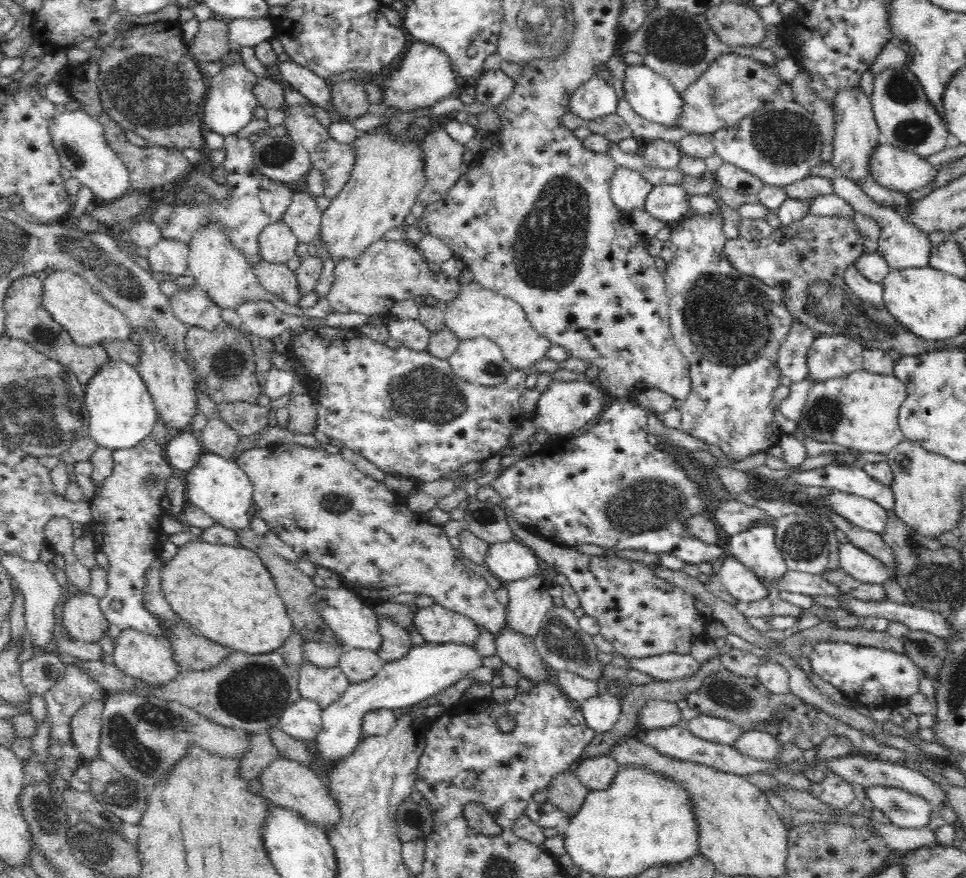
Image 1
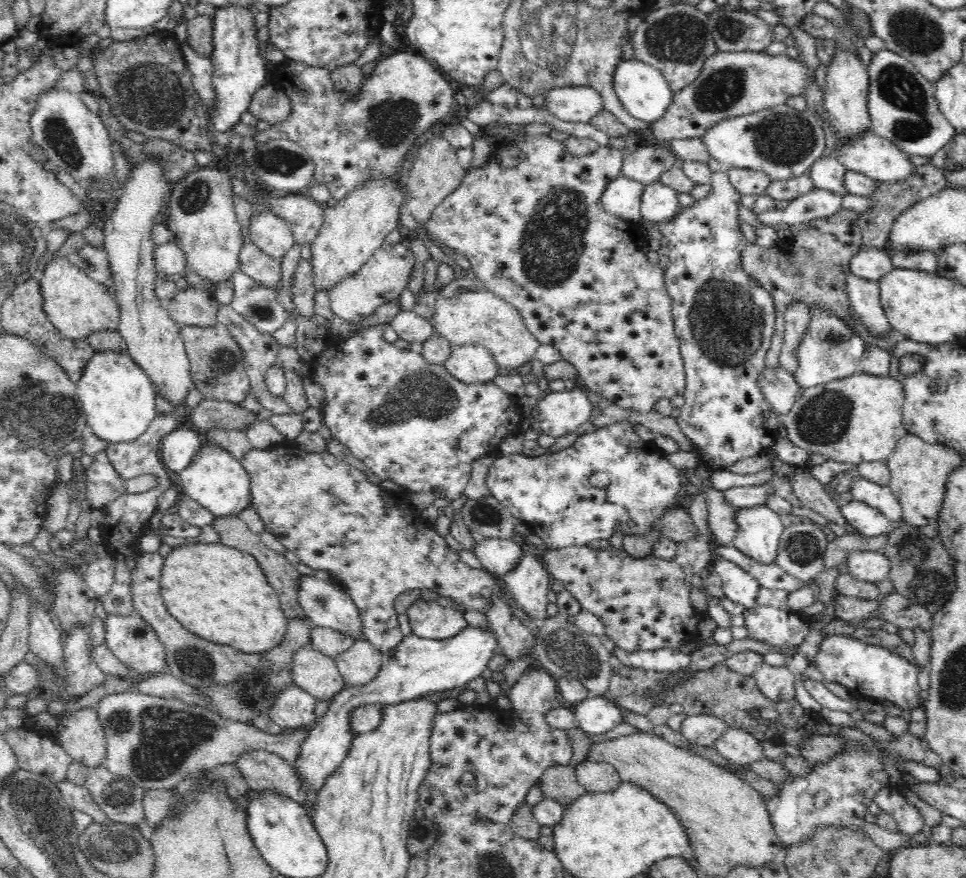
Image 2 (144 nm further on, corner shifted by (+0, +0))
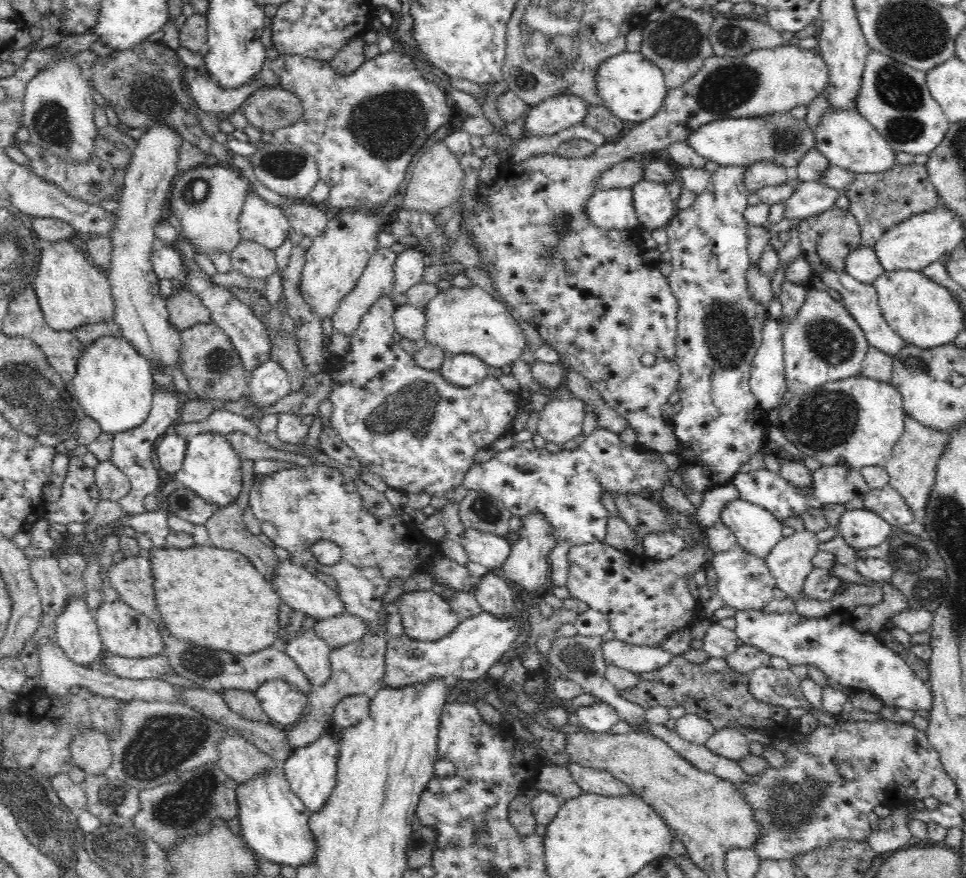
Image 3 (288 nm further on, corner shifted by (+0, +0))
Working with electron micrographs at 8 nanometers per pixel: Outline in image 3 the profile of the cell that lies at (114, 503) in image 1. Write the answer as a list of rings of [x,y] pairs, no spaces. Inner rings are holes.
[[[154,384],[154,400],[152,400],[152,408],[150,408],[150,414],[148,418],[138,426],[138,428],[130,428],[126,432],[116,432],[114,434],[114,450],[112,450],[112,464],[130,480],[132,484],[132,492],[118,500],[118,504],[132,516],[138,516],[138,514],[144,514],[146,508],[142,506],[142,498],[146,494],[156,494],[158,492],[158,470],[154,468],[152,460],[150,460],[150,454],[152,450],[156,450],[156,440],[164,438],[164,432],[170,428],[170,426],[176,426],[178,420],[180,420],[180,414],[178,414],[178,408],[182,406],[182,396],[180,392],[174,388],[162,388],[160,384]]]

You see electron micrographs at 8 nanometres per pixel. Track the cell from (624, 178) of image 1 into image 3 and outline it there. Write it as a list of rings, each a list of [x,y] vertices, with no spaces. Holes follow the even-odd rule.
[[[632,188],[596,190],[584,204],[586,218],[602,230],[634,230],[640,228],[636,208],[632,204]]]

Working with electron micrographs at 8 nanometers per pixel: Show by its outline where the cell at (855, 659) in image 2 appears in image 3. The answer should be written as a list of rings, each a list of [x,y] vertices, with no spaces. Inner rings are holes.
[[[744,610],[734,618],[736,634],[744,646],[756,646],[770,656],[782,656],[790,662],[790,666],[816,666],[824,672],[828,682],[838,682],[846,690],[868,690],[878,696],[884,706],[898,706],[914,712],[934,708],[932,690],[916,678],[916,672],[908,666],[908,662],[898,652],[884,646],[878,636],[858,632],[854,622],[844,620],[840,610],[826,618],[806,618],[796,610],[786,614]]]

